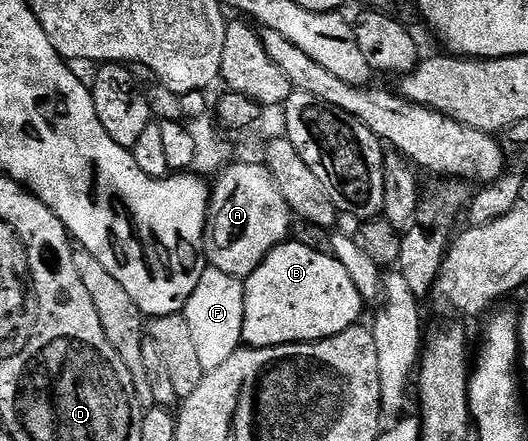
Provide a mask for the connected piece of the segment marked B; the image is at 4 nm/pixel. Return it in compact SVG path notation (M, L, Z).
M284 242L277 245L267 257L257 266L257 270L253 270L253 274L246 277L243 285L245 290L245 326L243 327L243 344L252 348L272 348L278 344L305 344L317 340L327 340L330 336L341 334L345 330L356 327L360 323L359 315L365 308L365 301L361 298L361 294L357 290L357 286L353 286L353 278L349 278L349 270L345 270L345 266L341 266L341 262L335 259L330 252L318 252L317 250L309 250L309 246L301 246L294 242Z

